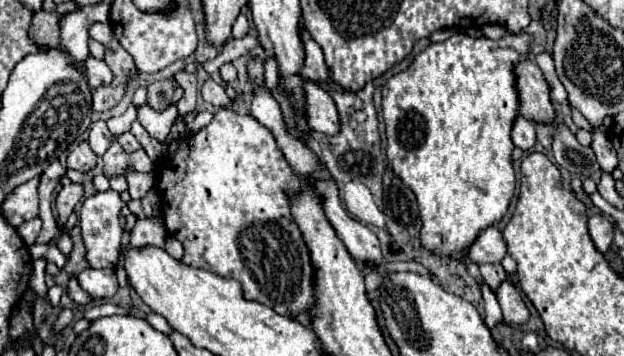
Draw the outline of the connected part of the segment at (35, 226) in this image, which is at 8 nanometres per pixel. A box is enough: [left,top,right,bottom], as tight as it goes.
[18,218,42,246]

